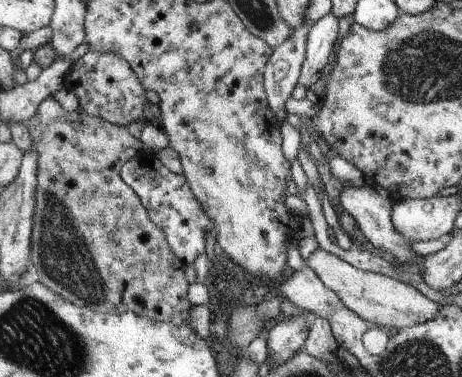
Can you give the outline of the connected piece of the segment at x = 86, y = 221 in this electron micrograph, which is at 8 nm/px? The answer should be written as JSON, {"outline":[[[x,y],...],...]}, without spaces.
{"outline":[[[49,94],[39,103],[31,117],[25,122],[28,127],[30,138],[34,144],[34,149],[38,153],[37,161],[37,187],[35,194],[35,209],[32,217],[32,236],[30,239],[30,254],[29,263],[33,263],[33,269],[37,273],[37,279],[41,283],[46,284],[51,291],[57,295],[62,296],[66,300],[74,303],[77,307],[86,307],[94,312],[101,313],[121,313],[131,310],[135,313],[141,313],[149,319],[156,322],[173,322],[175,325],[181,324],[190,325],[190,309],[193,307],[192,303],[188,300],[188,291],[190,285],[185,278],[186,263],[178,261],[175,257],[173,250],[170,248],[169,241],[163,233],[152,221],[148,215],[146,207],[143,207],[142,200],[139,199],[137,192],[127,184],[121,176],[122,167],[125,163],[131,161],[142,151],[142,141],[135,139],[129,133],[127,126],[119,126],[117,124],[109,123],[107,120],[95,118],[83,113],[81,109],[74,112],[65,110],[55,96]]]}

